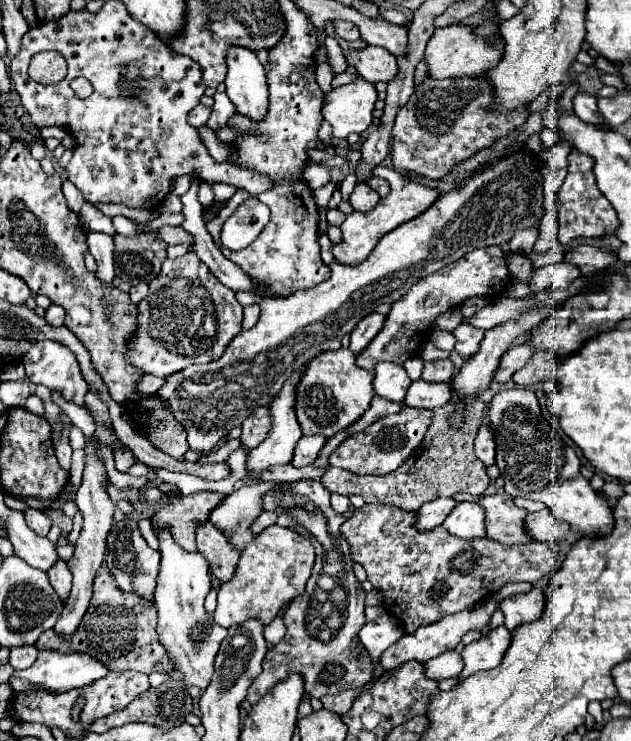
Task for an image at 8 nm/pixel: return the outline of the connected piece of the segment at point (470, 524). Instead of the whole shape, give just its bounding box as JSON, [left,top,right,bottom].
[443,501,485,539]

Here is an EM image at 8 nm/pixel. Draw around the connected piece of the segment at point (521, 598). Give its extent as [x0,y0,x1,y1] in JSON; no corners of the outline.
[499,587,545,631]

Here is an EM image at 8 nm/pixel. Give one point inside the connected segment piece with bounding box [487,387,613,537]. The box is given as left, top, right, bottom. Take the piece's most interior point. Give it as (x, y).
(536, 464)

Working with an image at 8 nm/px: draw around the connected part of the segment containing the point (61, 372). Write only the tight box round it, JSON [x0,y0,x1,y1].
[23,341,89,405]

